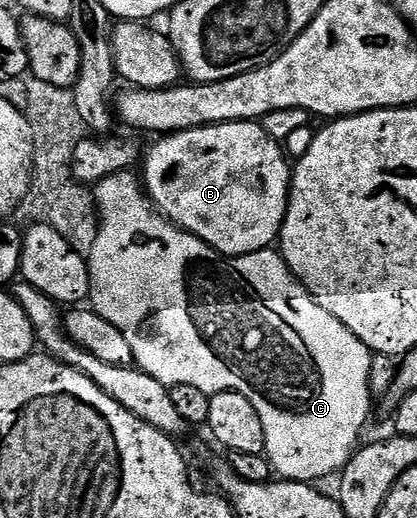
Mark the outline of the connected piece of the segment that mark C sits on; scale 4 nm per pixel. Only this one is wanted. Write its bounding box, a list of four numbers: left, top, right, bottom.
[87,172,375,484]

